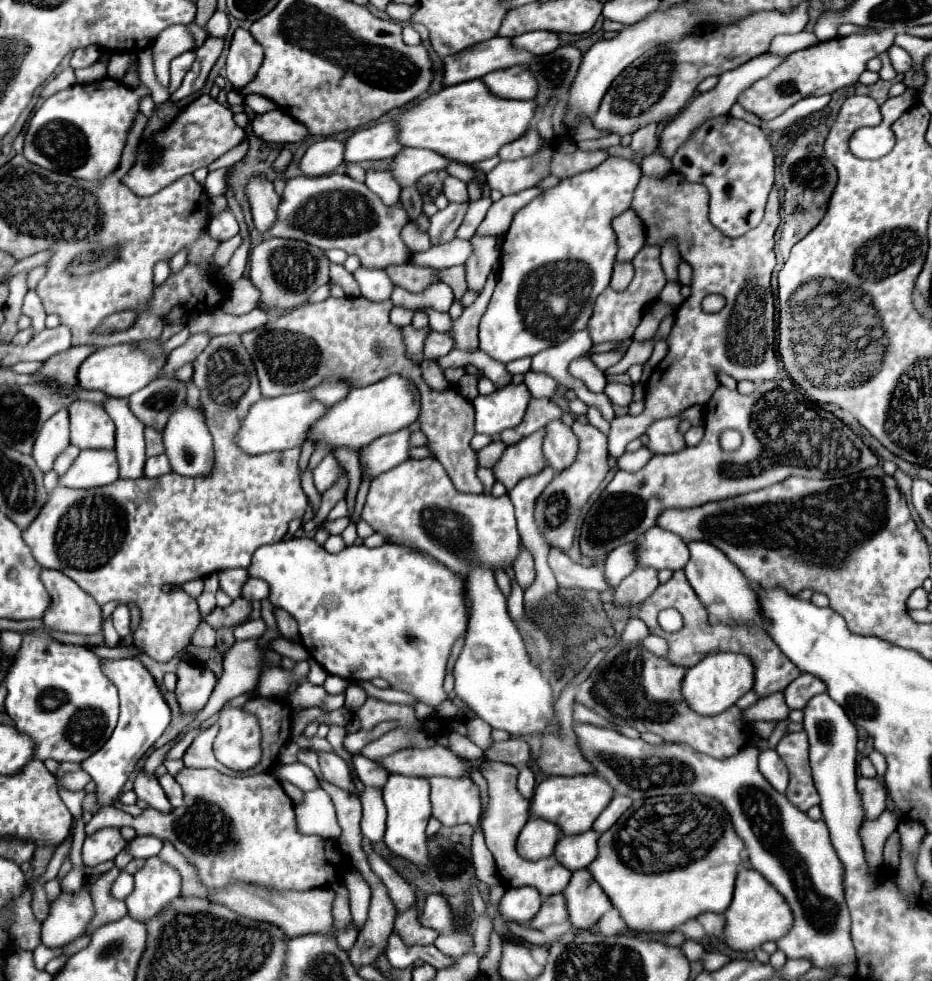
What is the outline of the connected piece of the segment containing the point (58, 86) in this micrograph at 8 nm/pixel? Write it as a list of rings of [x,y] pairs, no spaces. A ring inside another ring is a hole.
[[[66,67],[64,71],[60,71],[54,79],[50,79],[44,87],[42,87],[42,93],[40,93],[40,101],[46,101],[50,95],[54,95],[56,91],[62,91],[62,89],[68,89],[70,85],[76,83],[76,73],[72,67]]]

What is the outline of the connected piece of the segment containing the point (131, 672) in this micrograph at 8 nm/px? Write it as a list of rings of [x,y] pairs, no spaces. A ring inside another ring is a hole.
[[[102,659],[102,669],[106,677],[114,681],[120,695],[120,719],[112,733],[112,737],[106,741],[106,745],[82,761],[82,769],[94,779],[96,783],[96,803],[98,807],[110,807],[118,799],[124,783],[128,781],[130,773],[136,769],[136,763],[142,759],[142,755],[154,745],[154,741],[164,733],[172,719],[172,711],[160,693],[152,673],[146,669],[146,665],[138,659]]]

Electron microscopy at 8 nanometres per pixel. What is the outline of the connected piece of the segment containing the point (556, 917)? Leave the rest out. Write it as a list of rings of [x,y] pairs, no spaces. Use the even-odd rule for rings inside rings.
[[[552,895],[548,899],[544,899],[540,911],[536,913],[536,917],[530,921],[530,927],[532,929],[544,929],[548,925],[554,925],[554,923],[564,923],[568,919],[568,911],[566,911],[566,905],[564,905],[564,895]]]

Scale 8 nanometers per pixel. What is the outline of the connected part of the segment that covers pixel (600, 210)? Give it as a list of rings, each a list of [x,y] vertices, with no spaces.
[[[608,157],[592,171],[562,179],[560,185],[546,189],[522,207],[504,235],[502,269],[490,305],[480,321],[480,349],[500,363],[520,357],[532,357],[538,351],[566,341],[574,331],[586,327],[596,297],[608,287],[612,265],[616,261],[618,241],[612,221],[632,205],[634,189],[642,177],[640,167],[626,157]]]

